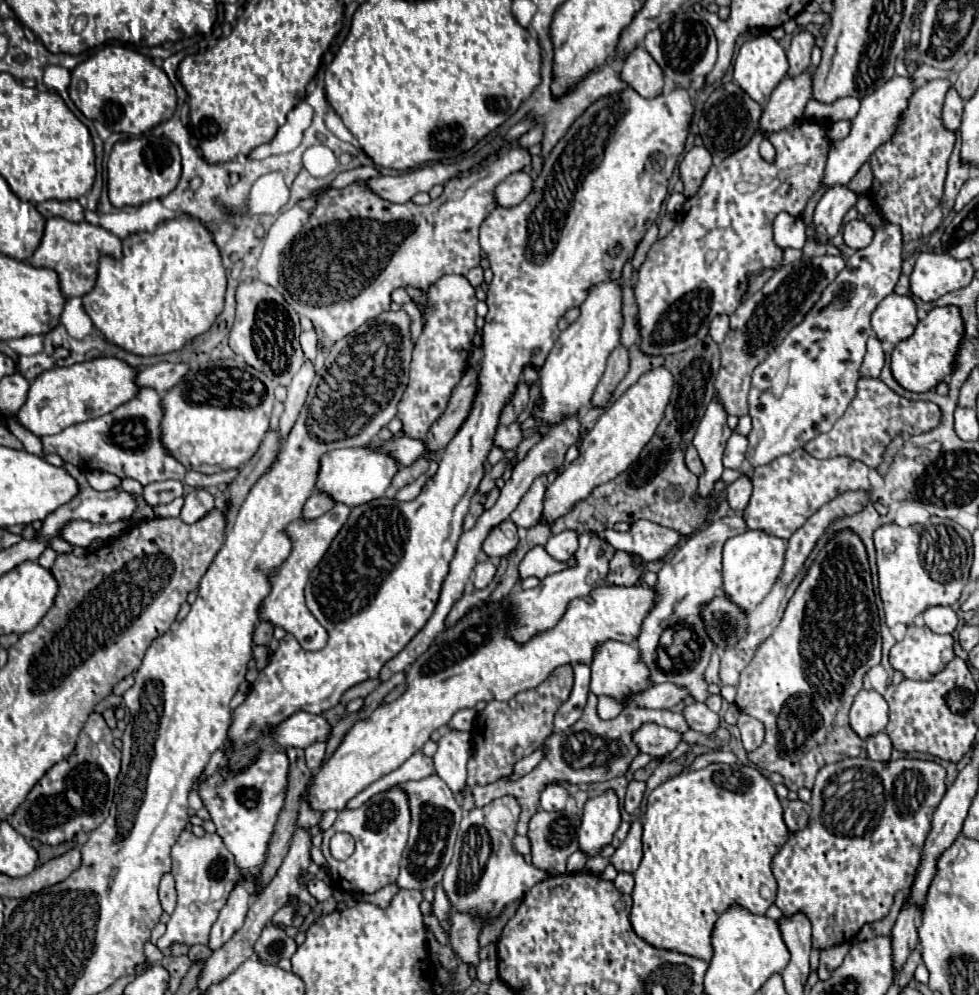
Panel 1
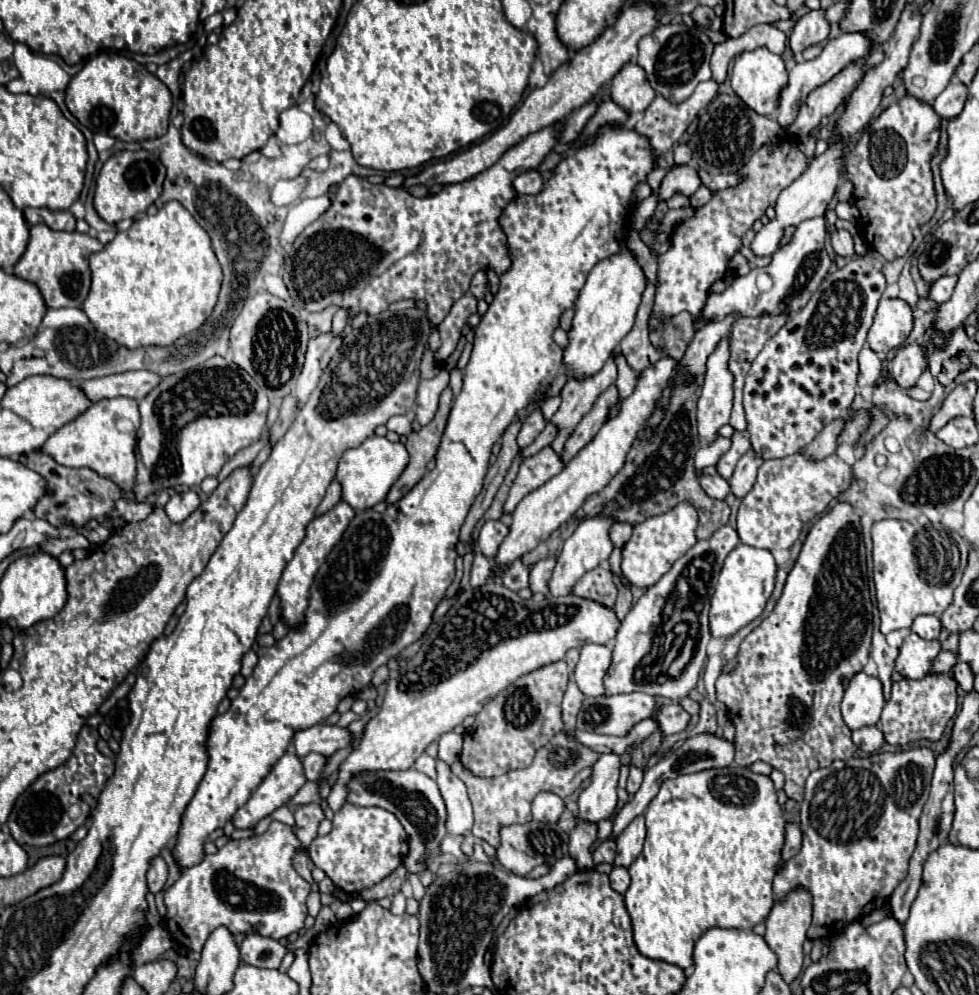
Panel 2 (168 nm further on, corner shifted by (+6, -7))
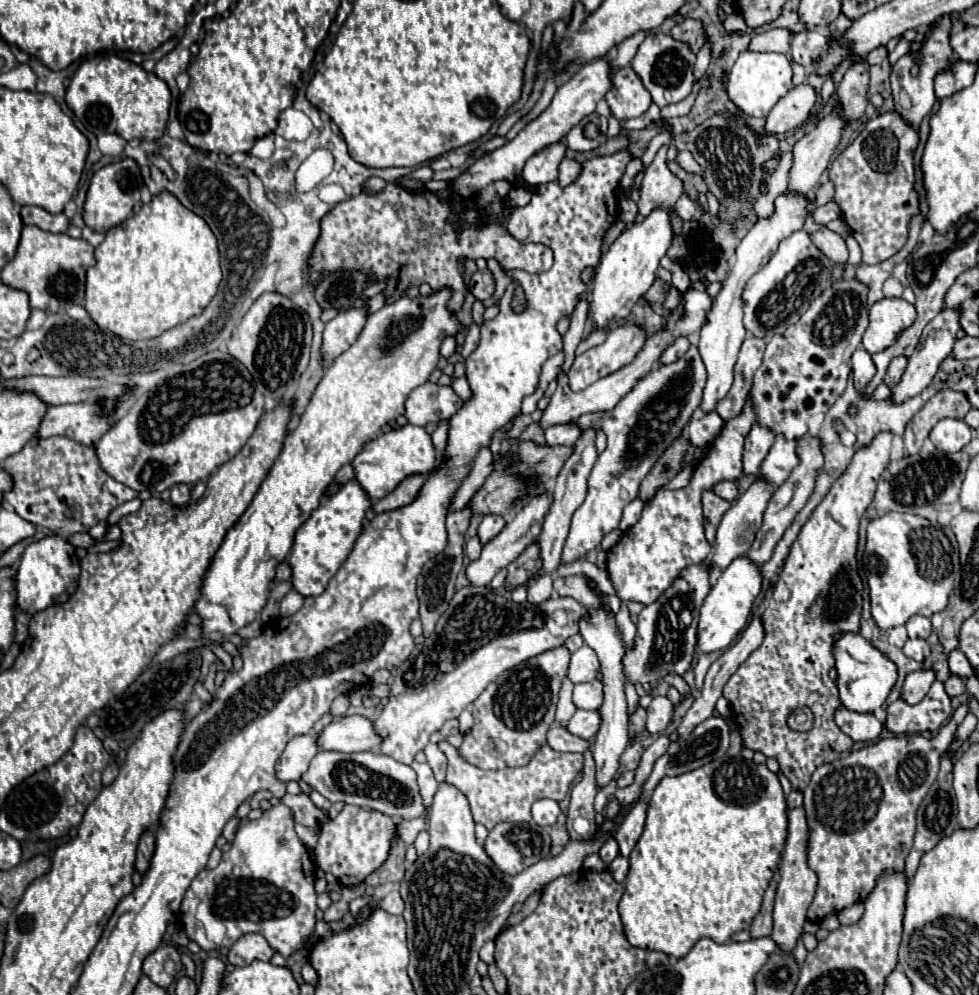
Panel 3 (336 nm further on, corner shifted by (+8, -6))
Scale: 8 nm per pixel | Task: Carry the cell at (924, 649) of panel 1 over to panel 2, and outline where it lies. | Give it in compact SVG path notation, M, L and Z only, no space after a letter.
M911 632L899 648L895 670L903 678L925 678L931 670L931 662L937 658L939 652L939 640L923 640L915 632Z

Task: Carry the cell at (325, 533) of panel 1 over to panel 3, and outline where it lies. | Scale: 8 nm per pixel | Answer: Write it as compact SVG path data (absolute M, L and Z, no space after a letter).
M357 479L347 481L339 493L327 497L313 513L311 517L297 529L295 541L291 547L291 553L287 561L293 569L293 589L301 595L321 595L325 591L325 585L335 577L337 569L341 567L341 561L349 555L349 549L353 549L353 541L361 535L363 519L367 509L371 509L371 499L361 489Z

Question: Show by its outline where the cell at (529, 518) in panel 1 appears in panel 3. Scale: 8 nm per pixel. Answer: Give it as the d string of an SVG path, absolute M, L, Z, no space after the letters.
M575 421L561 423L561 425L551 425L545 429L545 439L547 445L573 445L581 435L581 429L575 425Z

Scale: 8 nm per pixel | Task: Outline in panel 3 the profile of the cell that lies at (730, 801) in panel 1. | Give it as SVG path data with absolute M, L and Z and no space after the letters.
M725 755L721 761L711 761L701 769L677 777L663 777L649 799L645 831L631 851L631 869L619 901L625 937L635 947L663 951L679 959L701 937L725 943L733 933L749 929L761 909L765 887L777 869L785 839L785 795L777 775L765 765Z

